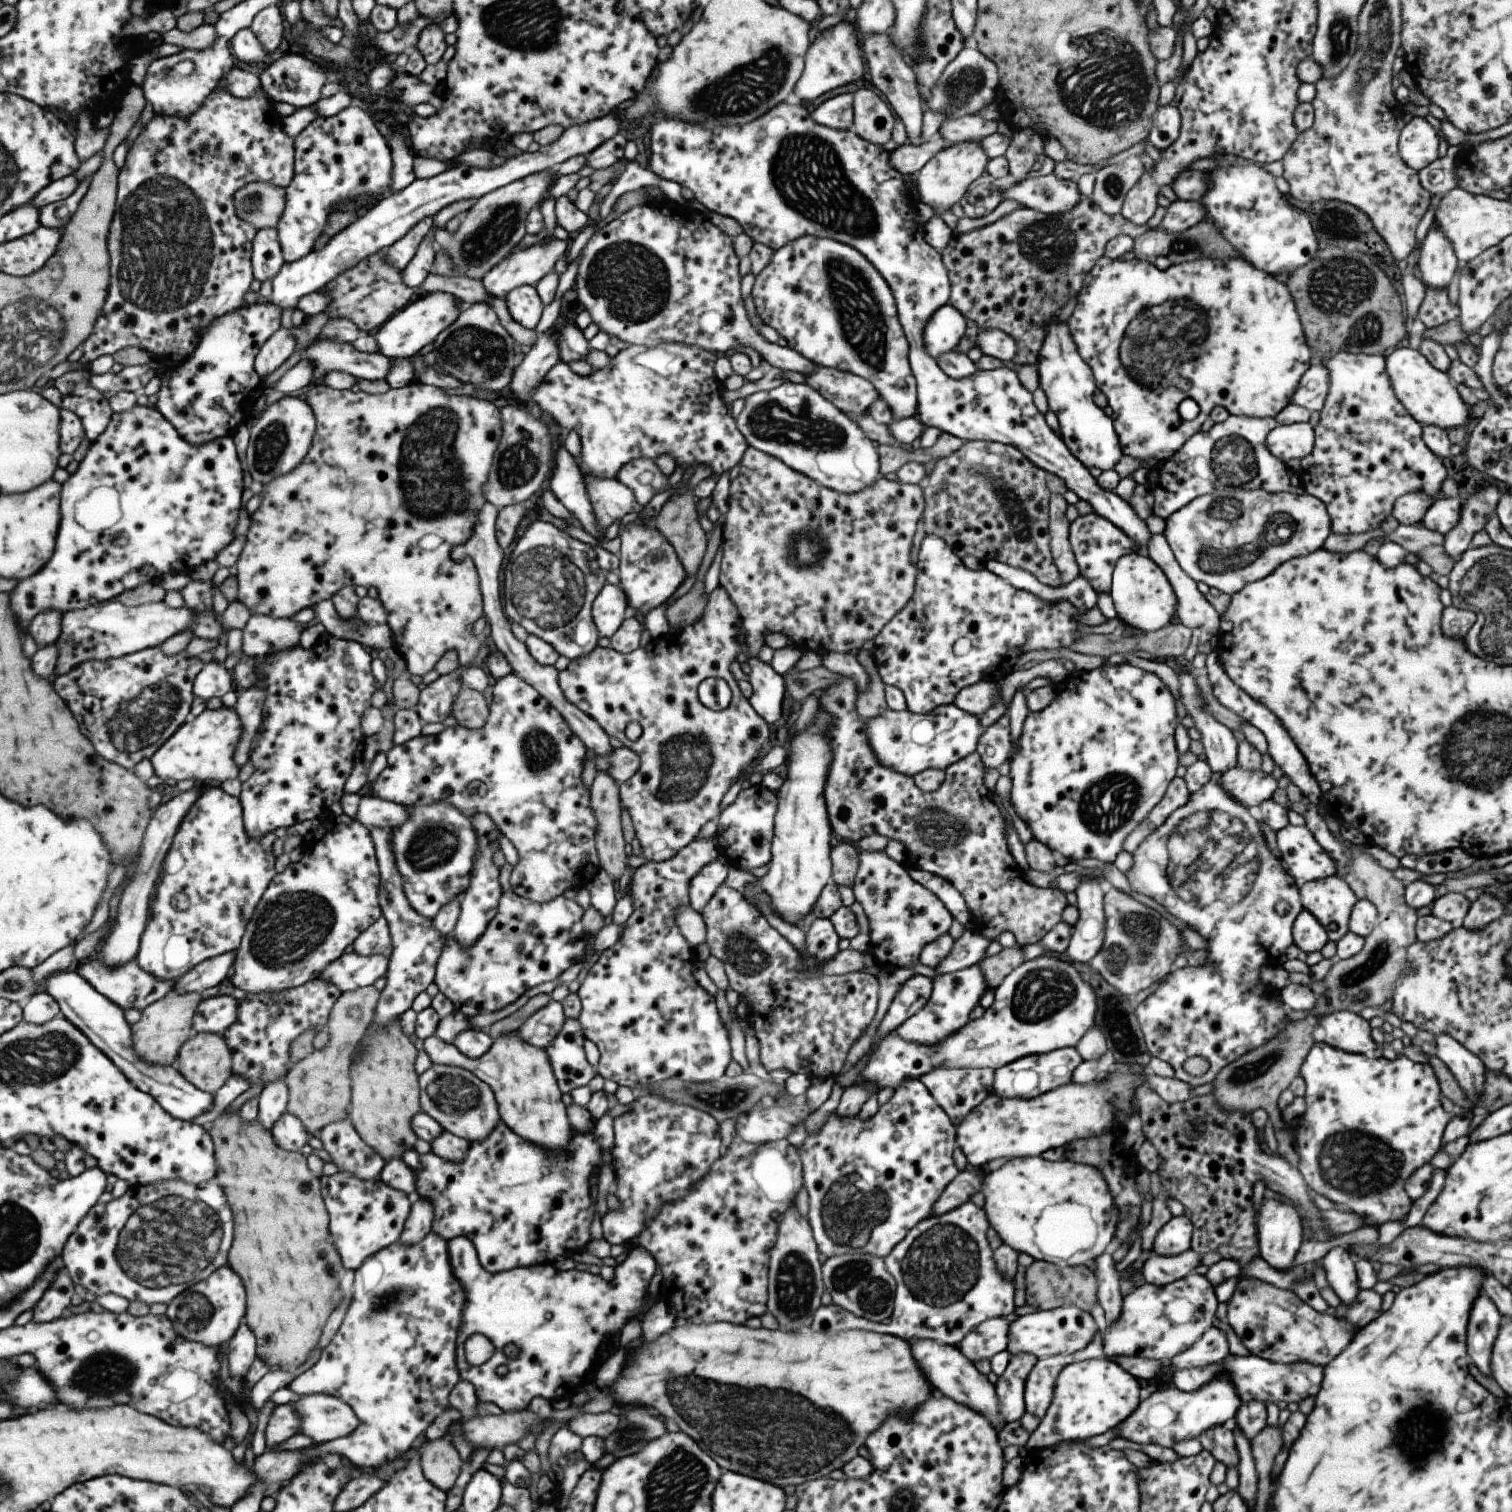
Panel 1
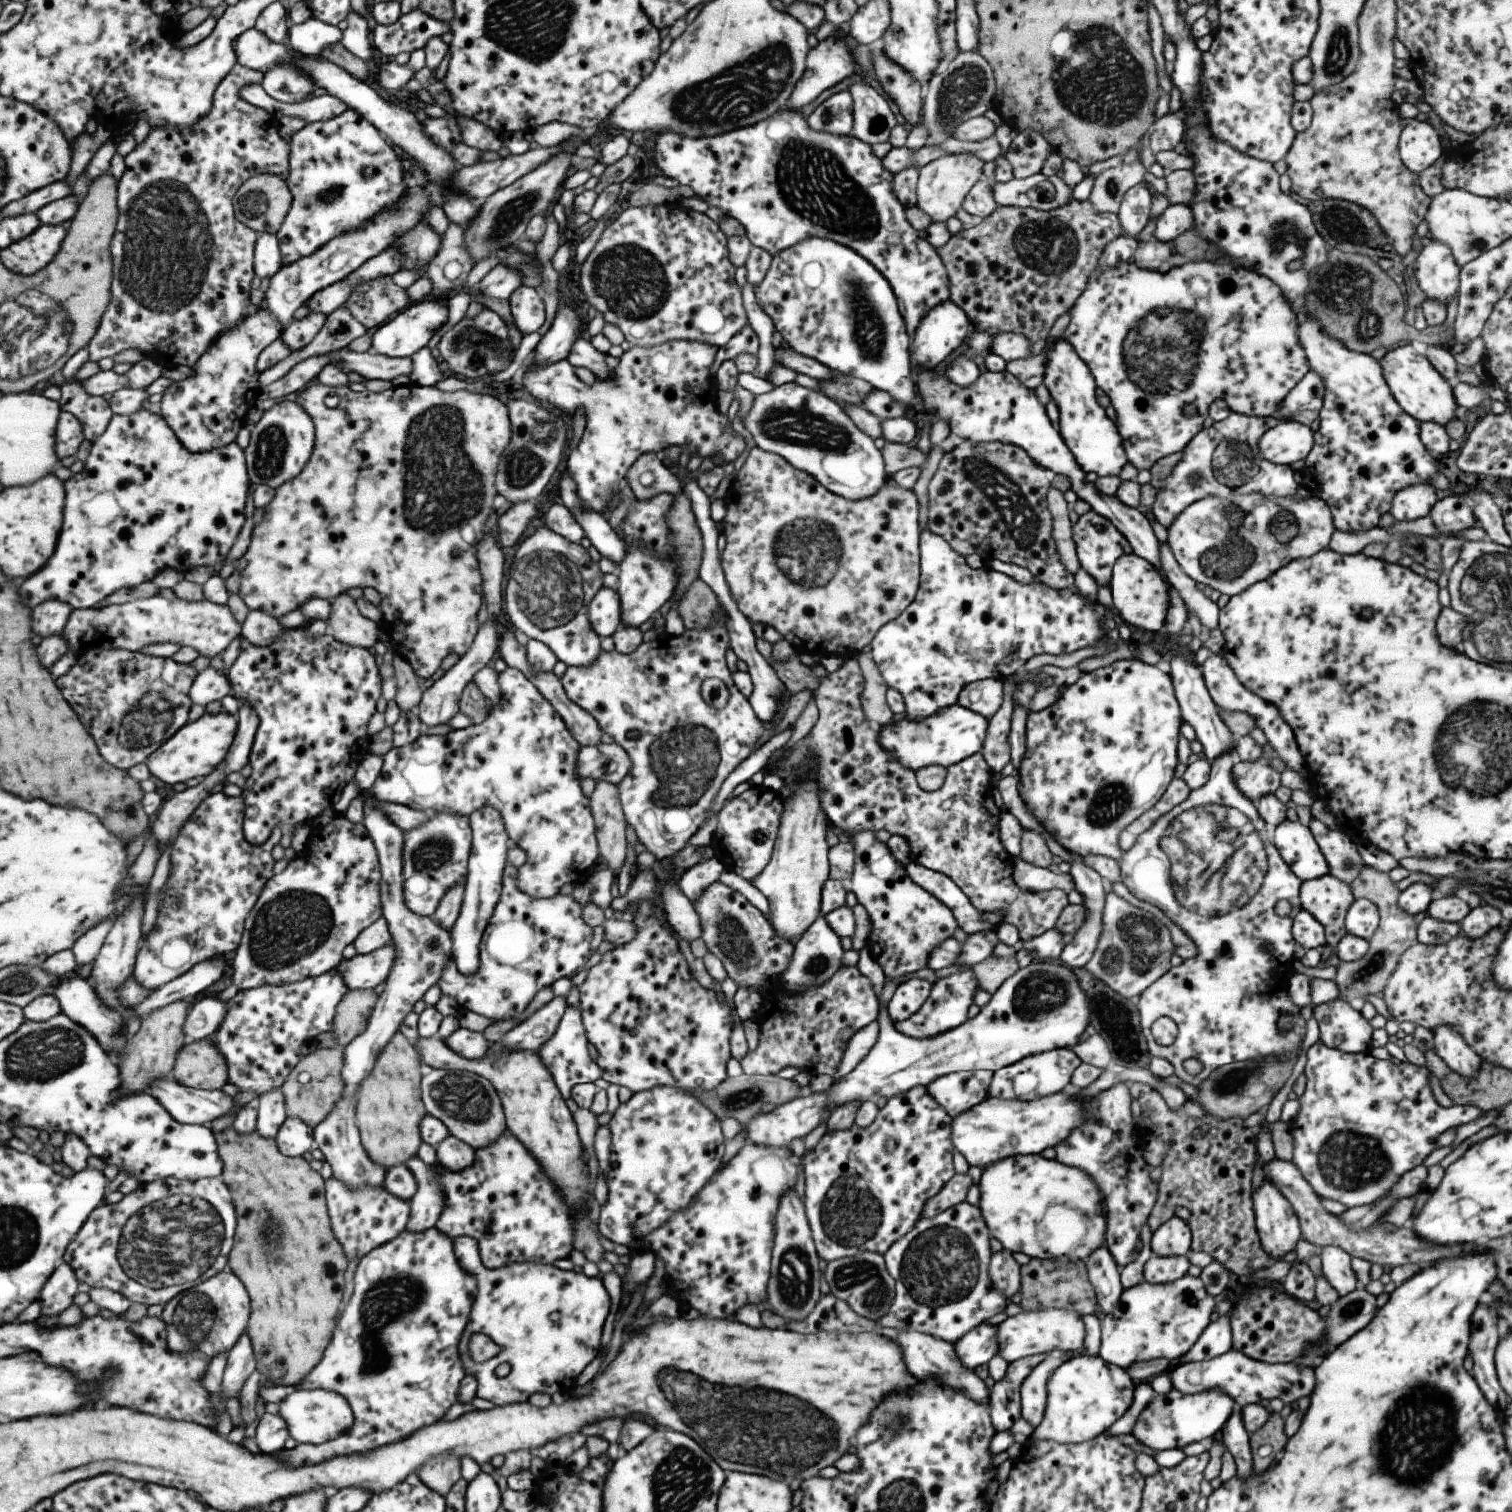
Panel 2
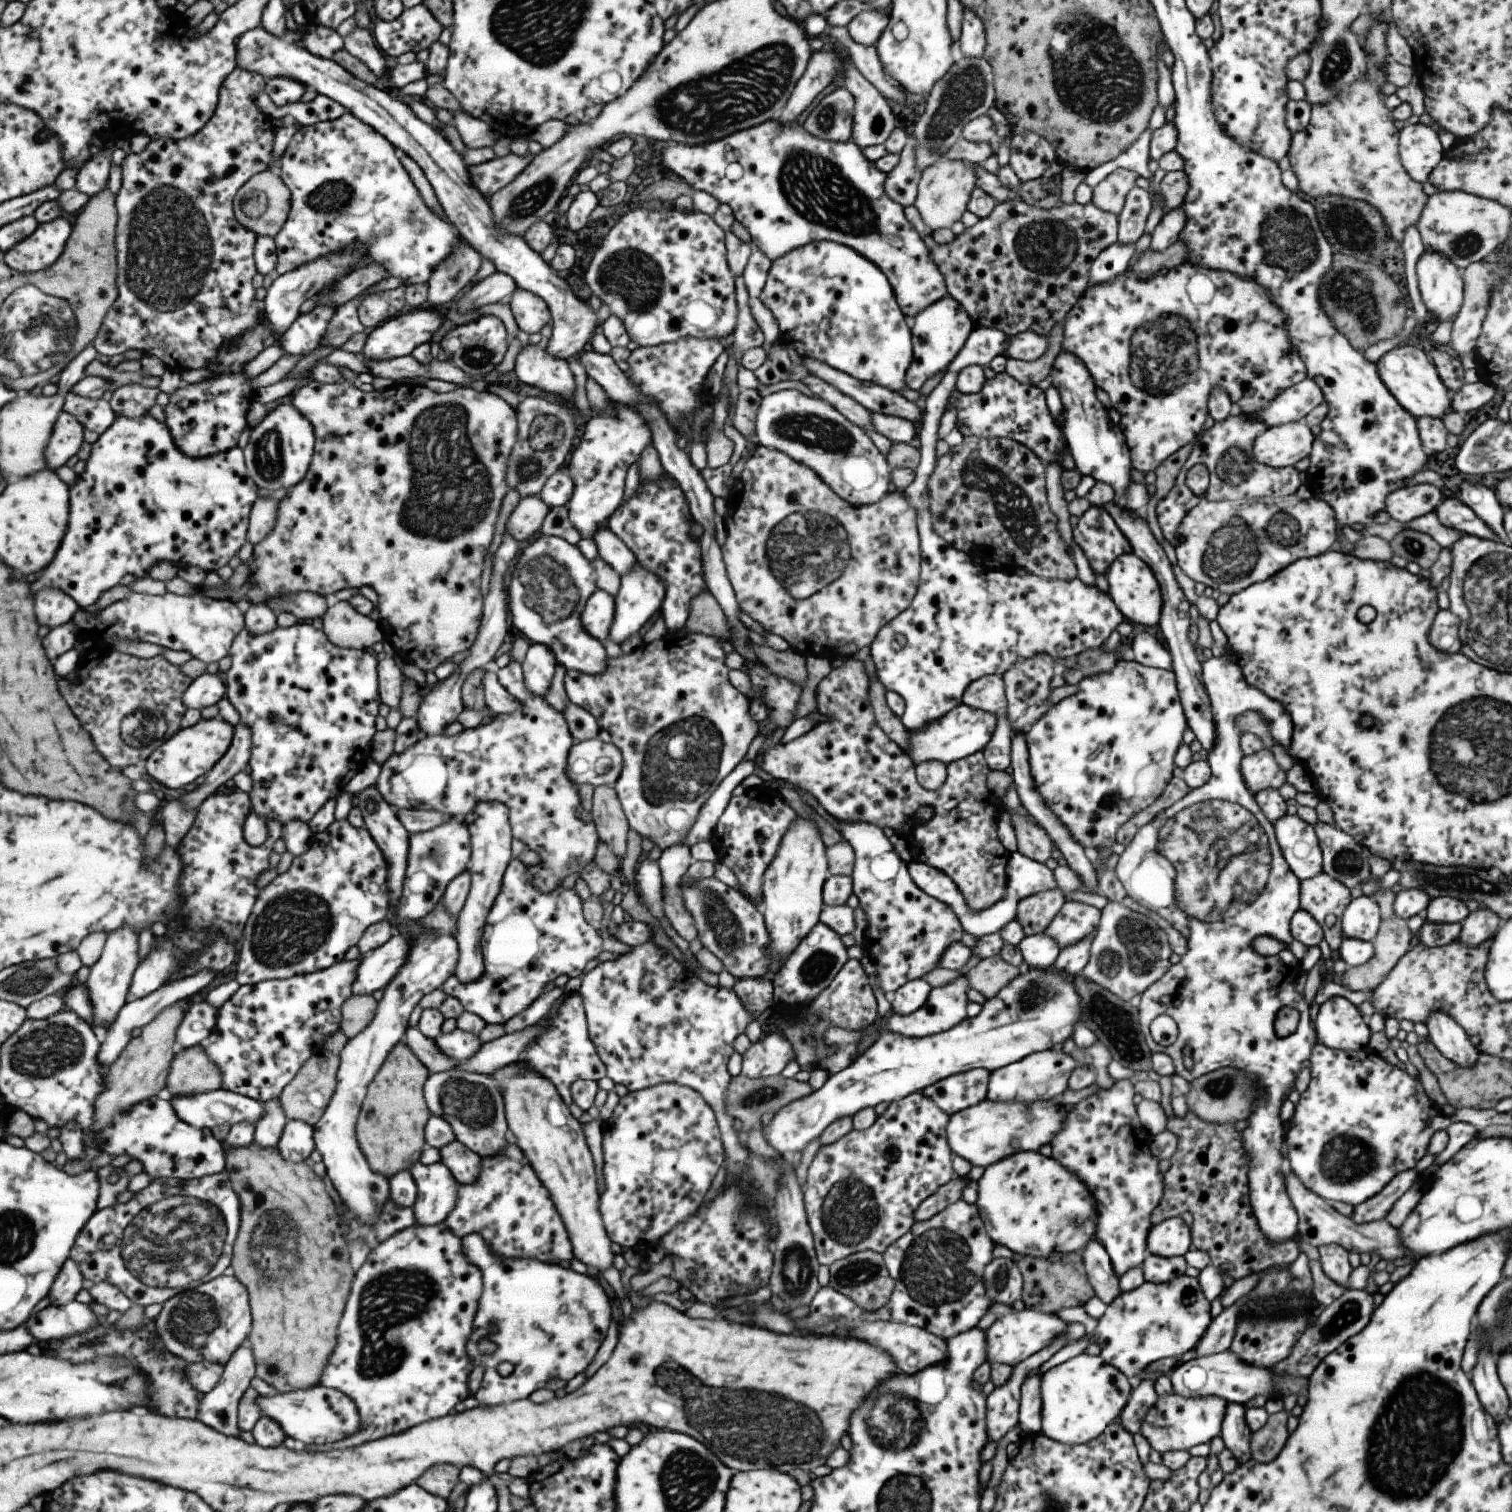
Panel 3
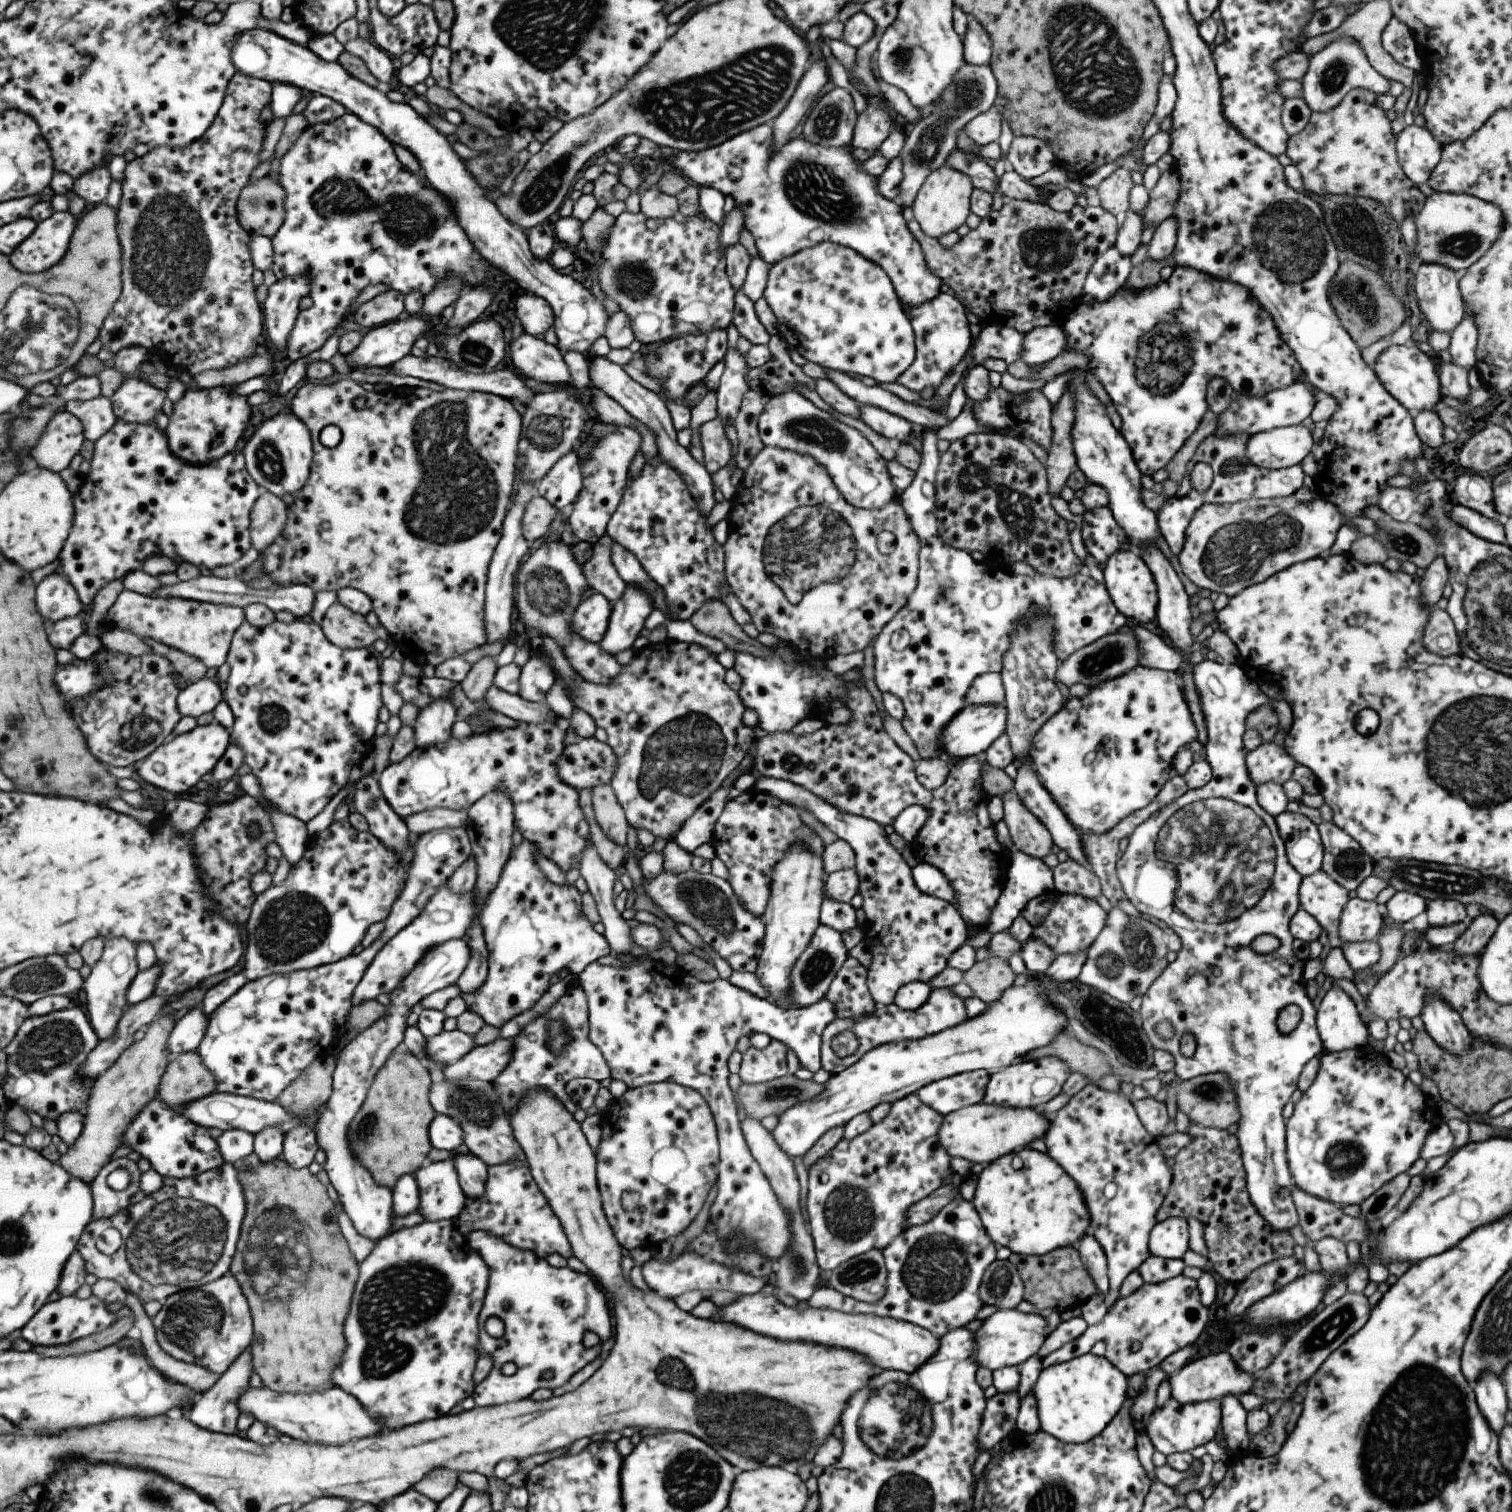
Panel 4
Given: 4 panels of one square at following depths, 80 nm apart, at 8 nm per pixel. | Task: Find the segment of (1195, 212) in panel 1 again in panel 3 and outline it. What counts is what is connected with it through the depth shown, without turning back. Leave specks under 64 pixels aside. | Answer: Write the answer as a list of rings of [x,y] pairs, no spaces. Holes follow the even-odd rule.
[[[1181,207],[1163,213],[1161,219],[1150,234],[1151,250],[1160,251],[1172,245],[1180,236],[1185,226],[1185,215]]]

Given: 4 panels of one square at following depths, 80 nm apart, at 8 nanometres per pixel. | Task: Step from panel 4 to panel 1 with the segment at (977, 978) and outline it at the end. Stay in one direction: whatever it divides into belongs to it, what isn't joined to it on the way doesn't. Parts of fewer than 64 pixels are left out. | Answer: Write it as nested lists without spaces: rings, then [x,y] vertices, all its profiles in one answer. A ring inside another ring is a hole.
[[[1017,944],[1003,947],[997,954],[982,958],[978,962],[989,990],[996,989],[1009,972],[1024,962],[1022,948]]]

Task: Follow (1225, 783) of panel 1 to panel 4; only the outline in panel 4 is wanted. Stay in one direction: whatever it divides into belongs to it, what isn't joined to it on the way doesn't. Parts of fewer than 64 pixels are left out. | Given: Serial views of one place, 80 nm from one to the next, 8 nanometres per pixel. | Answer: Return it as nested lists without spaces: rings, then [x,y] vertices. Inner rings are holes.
[[[1261,743],[1255,750],[1246,753],[1244,760],[1246,774],[1256,787],[1263,783],[1282,785],[1291,778],[1296,762],[1284,751],[1273,744]]]

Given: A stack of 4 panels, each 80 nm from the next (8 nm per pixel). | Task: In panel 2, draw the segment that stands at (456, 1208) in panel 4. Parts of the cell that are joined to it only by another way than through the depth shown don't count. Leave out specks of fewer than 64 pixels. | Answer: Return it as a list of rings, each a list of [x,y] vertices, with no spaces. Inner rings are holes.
[[[419,1156],[411,1157],[407,1162],[416,1175],[419,1190],[410,1200],[412,1214],[407,1230],[412,1233],[424,1233],[435,1226],[444,1208],[444,1194],[436,1179],[438,1173],[434,1166],[425,1164]]]

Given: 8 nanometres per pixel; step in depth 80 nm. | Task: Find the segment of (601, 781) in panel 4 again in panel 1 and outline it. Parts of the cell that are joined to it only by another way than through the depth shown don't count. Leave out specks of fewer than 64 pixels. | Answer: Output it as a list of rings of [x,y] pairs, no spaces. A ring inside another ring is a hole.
[[[628,748],[613,749],[605,757],[594,754],[596,772],[607,773],[617,784],[624,783],[637,772],[640,765],[637,753]]]

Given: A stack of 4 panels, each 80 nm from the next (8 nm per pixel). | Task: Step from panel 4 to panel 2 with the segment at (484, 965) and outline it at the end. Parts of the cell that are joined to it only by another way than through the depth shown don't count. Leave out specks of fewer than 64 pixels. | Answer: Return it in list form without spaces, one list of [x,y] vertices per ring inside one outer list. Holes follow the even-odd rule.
[[[484,806],[467,816],[472,829],[472,850],[468,858],[467,878],[460,902],[460,909],[448,930],[450,934],[451,965],[461,975],[476,973],[478,969],[478,944],[495,905],[497,904],[502,887],[502,870],[506,863],[506,846],[504,824],[499,813],[491,807]]]

